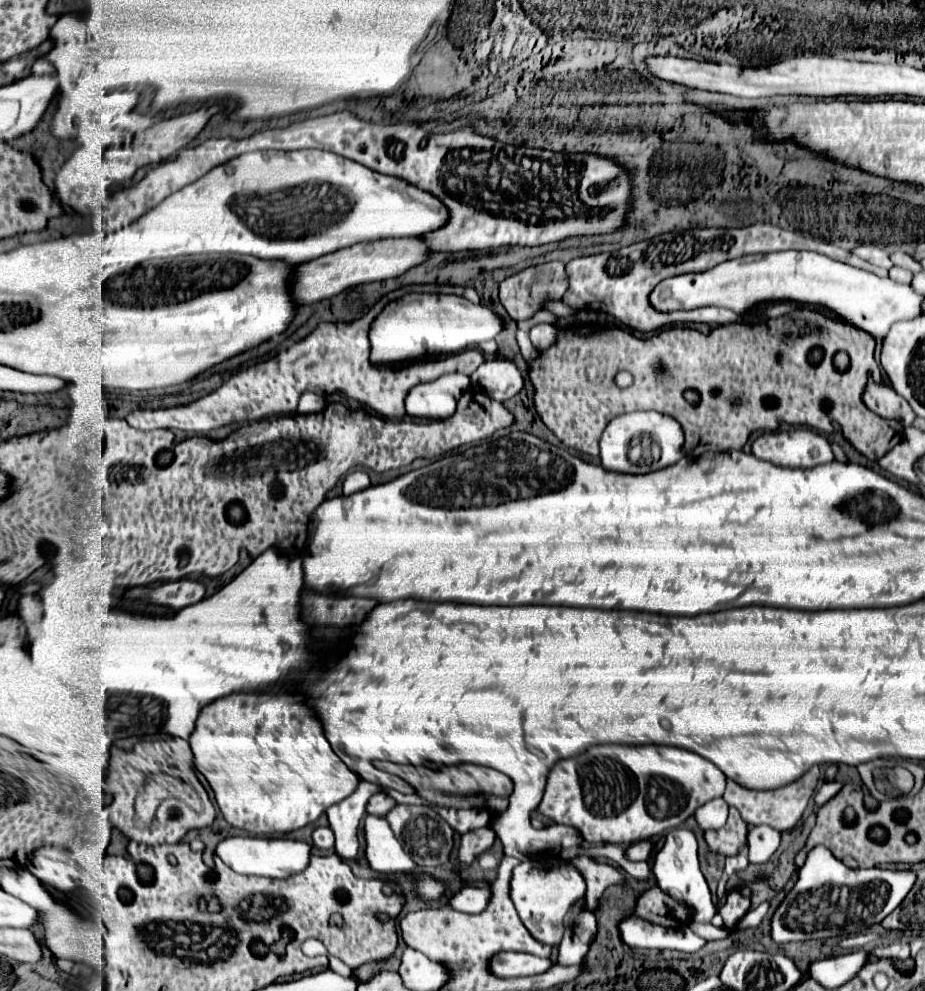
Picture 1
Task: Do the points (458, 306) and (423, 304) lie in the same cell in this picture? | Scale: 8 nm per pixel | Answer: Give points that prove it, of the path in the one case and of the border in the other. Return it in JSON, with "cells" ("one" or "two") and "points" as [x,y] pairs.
{"cells":"one","points":[[441,307]]}

